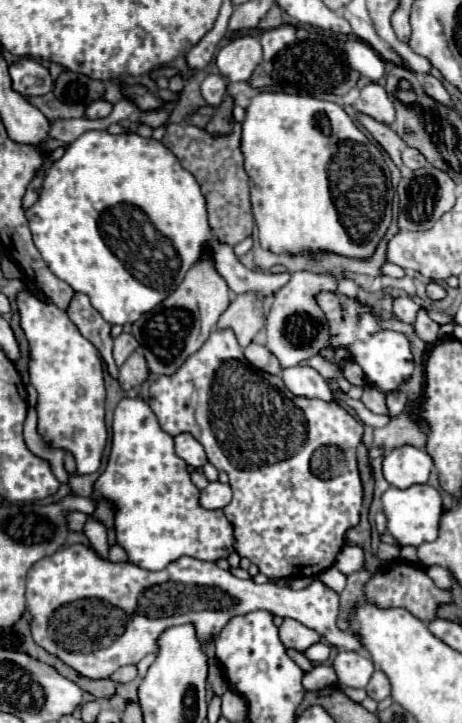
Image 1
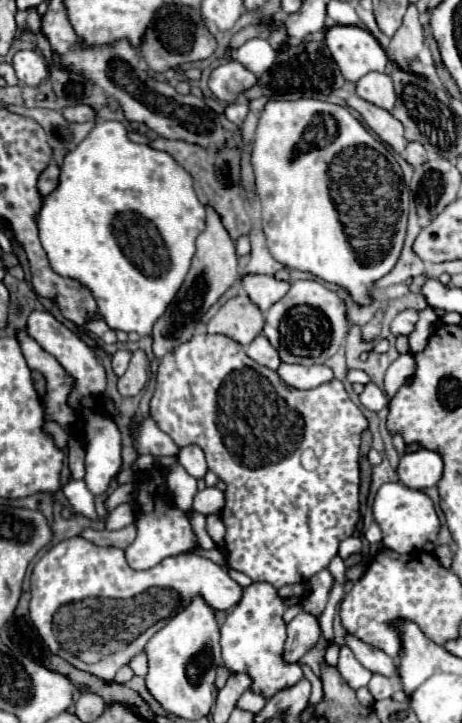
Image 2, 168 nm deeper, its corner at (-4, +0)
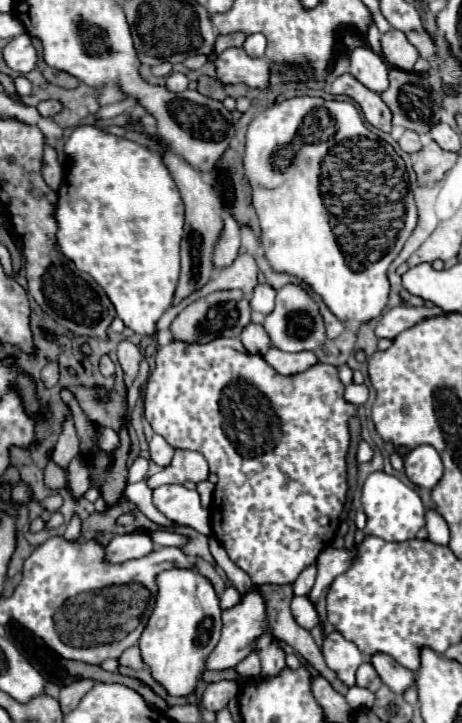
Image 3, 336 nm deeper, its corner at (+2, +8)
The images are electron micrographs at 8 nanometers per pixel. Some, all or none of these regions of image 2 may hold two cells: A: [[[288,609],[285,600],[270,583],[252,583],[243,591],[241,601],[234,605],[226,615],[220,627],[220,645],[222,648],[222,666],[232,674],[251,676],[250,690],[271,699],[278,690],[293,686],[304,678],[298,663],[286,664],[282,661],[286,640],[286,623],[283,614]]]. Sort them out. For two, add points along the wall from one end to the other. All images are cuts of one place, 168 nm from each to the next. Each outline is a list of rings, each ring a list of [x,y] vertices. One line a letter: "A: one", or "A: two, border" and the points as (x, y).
A: one

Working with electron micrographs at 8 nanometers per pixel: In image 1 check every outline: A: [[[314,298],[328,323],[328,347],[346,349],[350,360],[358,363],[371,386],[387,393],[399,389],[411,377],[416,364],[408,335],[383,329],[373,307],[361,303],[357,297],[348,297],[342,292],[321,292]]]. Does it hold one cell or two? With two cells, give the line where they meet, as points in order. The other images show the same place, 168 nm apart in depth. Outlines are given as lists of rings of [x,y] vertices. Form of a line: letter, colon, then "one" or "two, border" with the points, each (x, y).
A: one

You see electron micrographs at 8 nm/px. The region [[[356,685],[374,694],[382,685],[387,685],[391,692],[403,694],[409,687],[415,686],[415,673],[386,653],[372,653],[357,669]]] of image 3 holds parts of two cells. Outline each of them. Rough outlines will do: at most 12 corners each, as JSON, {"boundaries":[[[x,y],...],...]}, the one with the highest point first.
{"boundaries":[[[372,653],[373,665],[391,692],[415,686],[415,673],[386,653]],[[365,659],[357,669],[356,685],[374,694],[384,685]]]}

